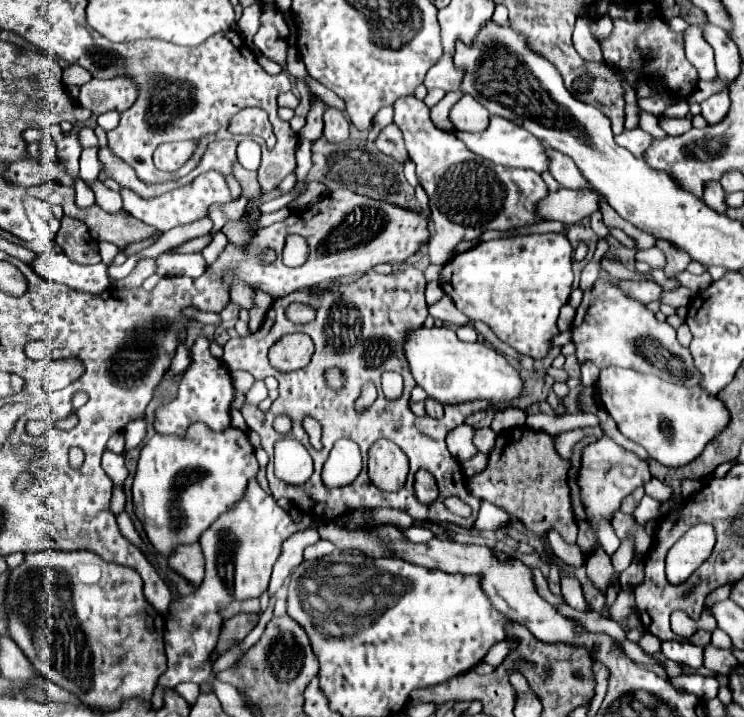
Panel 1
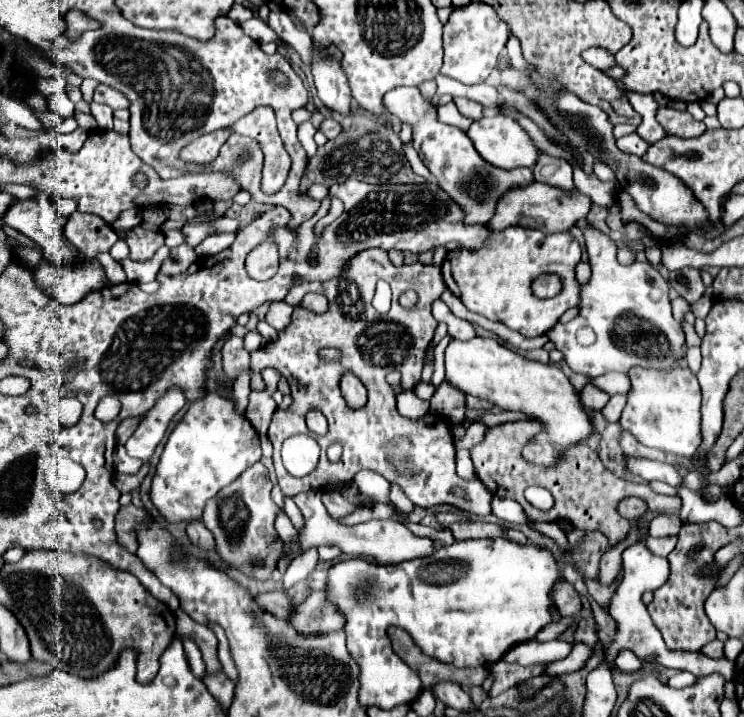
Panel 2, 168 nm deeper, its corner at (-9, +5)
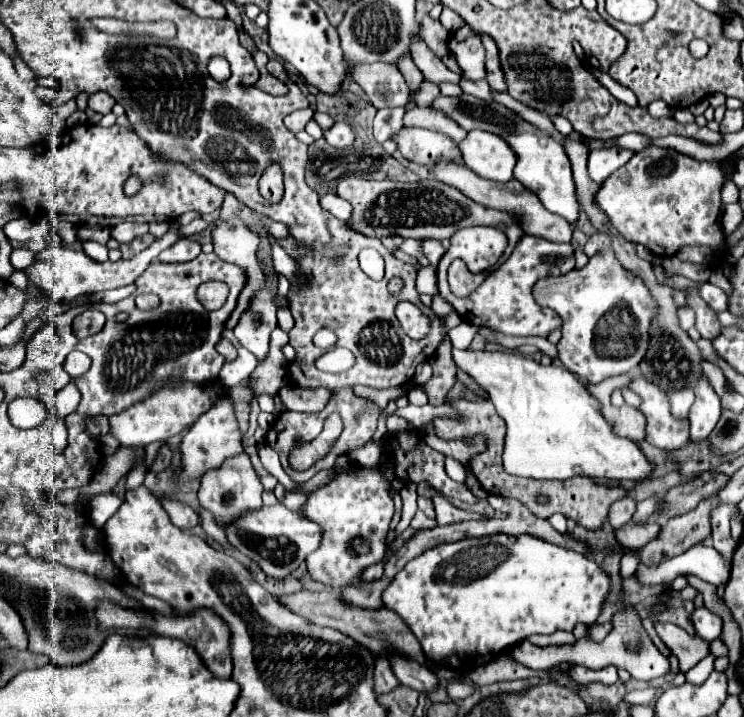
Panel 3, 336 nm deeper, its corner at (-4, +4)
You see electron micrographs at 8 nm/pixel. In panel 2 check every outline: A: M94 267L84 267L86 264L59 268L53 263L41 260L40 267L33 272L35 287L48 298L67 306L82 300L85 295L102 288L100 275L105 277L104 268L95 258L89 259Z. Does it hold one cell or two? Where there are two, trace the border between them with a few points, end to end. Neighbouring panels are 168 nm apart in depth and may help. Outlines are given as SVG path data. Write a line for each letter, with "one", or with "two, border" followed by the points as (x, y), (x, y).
A: one

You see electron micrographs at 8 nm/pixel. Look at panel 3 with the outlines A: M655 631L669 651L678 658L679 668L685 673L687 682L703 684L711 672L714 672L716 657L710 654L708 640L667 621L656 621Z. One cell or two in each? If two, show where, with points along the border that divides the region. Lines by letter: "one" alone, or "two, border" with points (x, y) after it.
A: two, border (709, 652), (697, 662), (686, 673)

